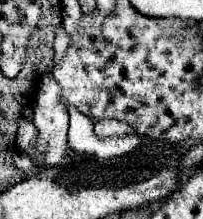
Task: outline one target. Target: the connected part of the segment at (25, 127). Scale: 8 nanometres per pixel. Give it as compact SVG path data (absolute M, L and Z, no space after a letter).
M19 118L19 130L17 130L17 146L41 168L43 164L41 164L41 158L33 152L33 148L31 148L31 142L33 142L33 138L37 136L37 130L35 130L35 126L31 124L31 120L27 120L27 118Z

